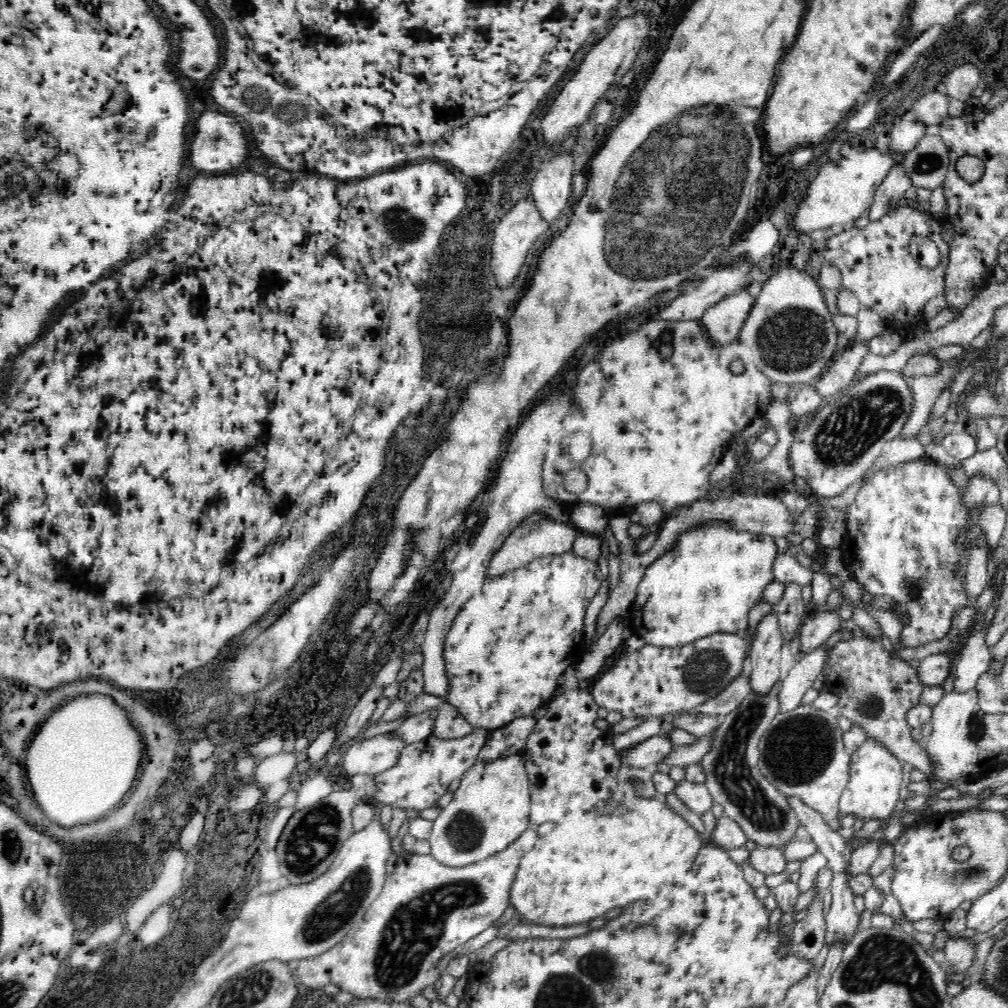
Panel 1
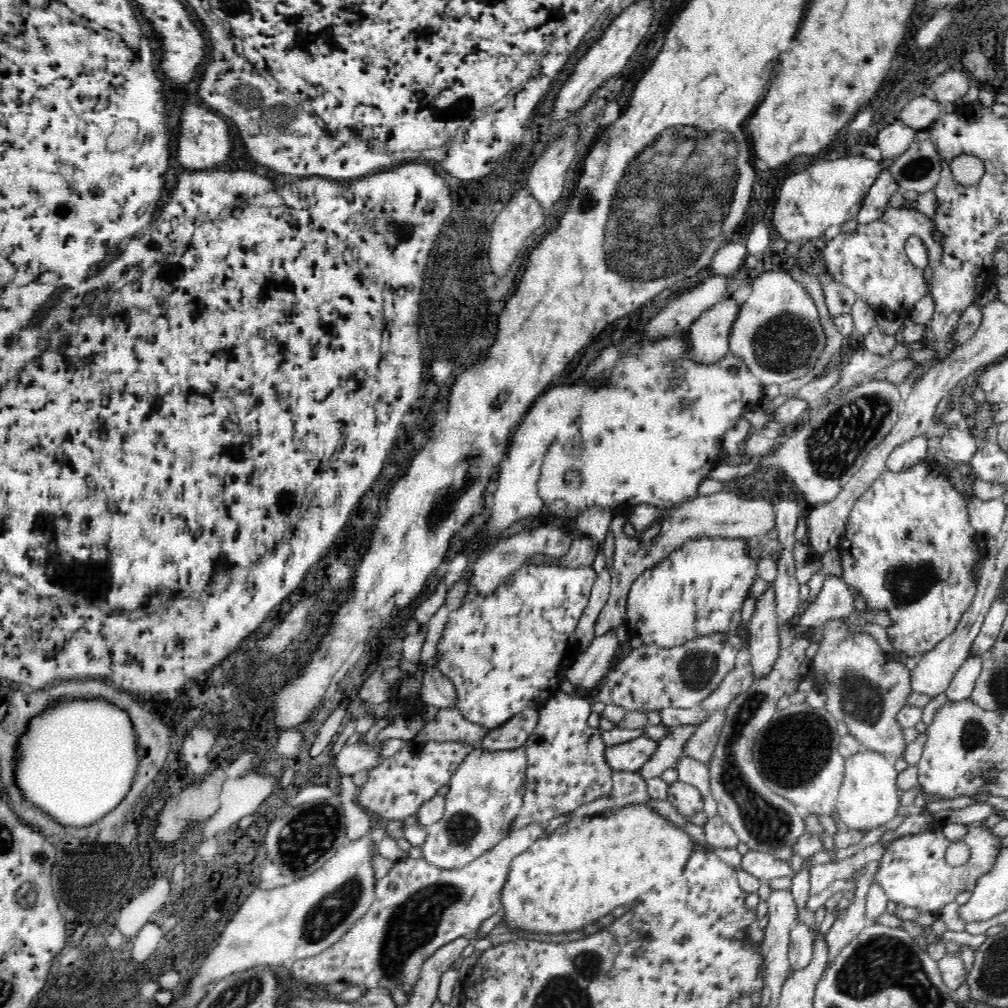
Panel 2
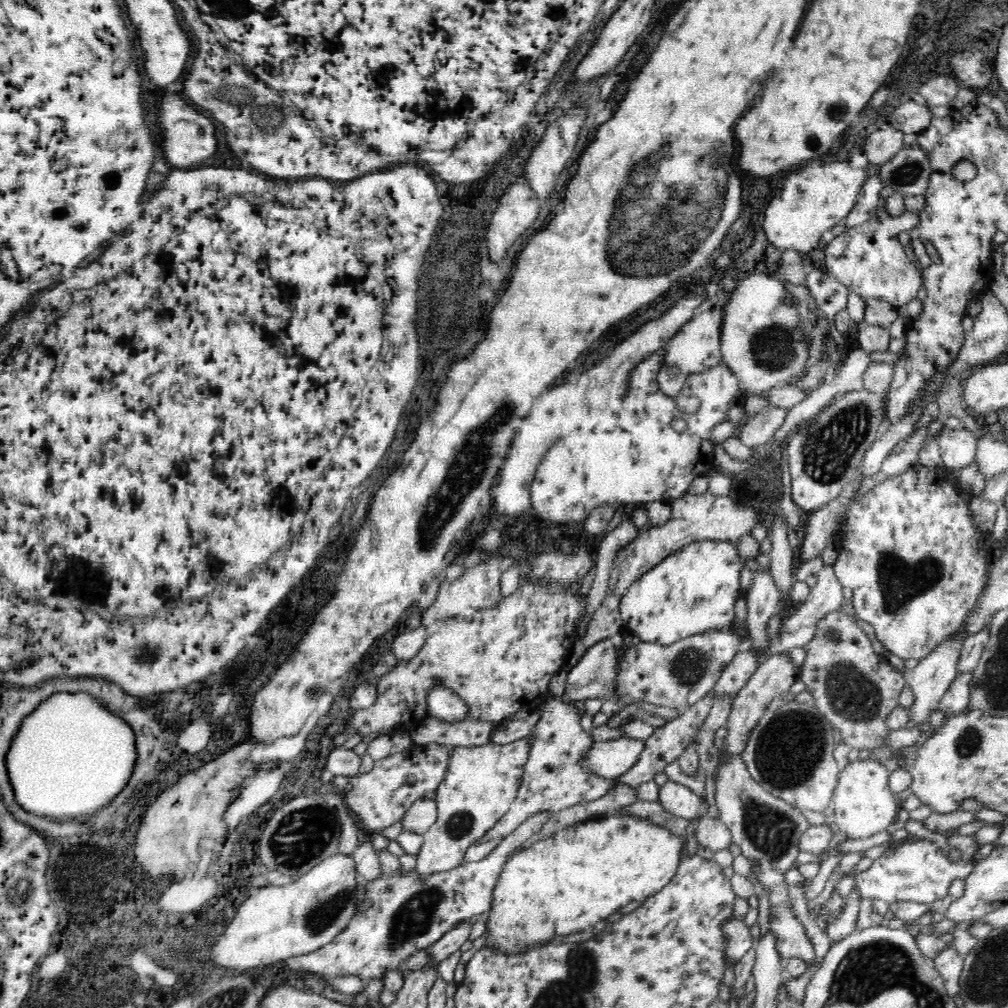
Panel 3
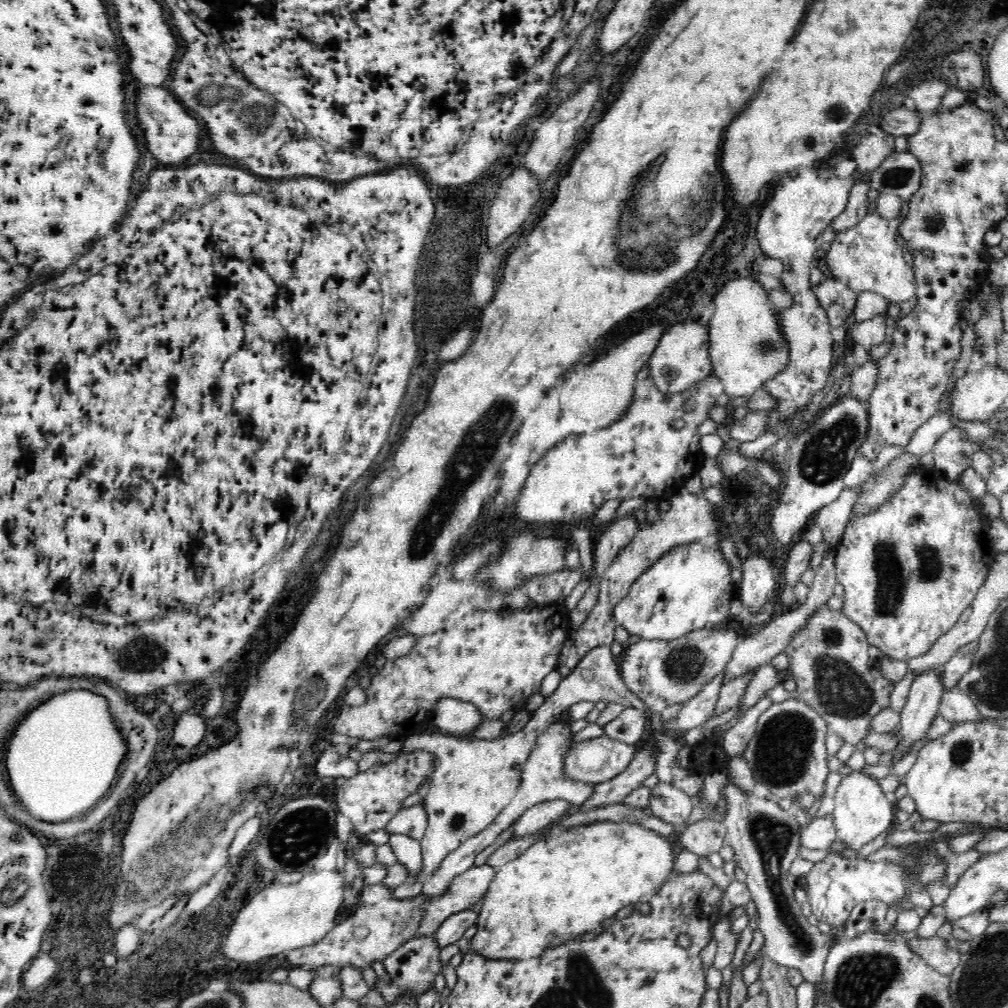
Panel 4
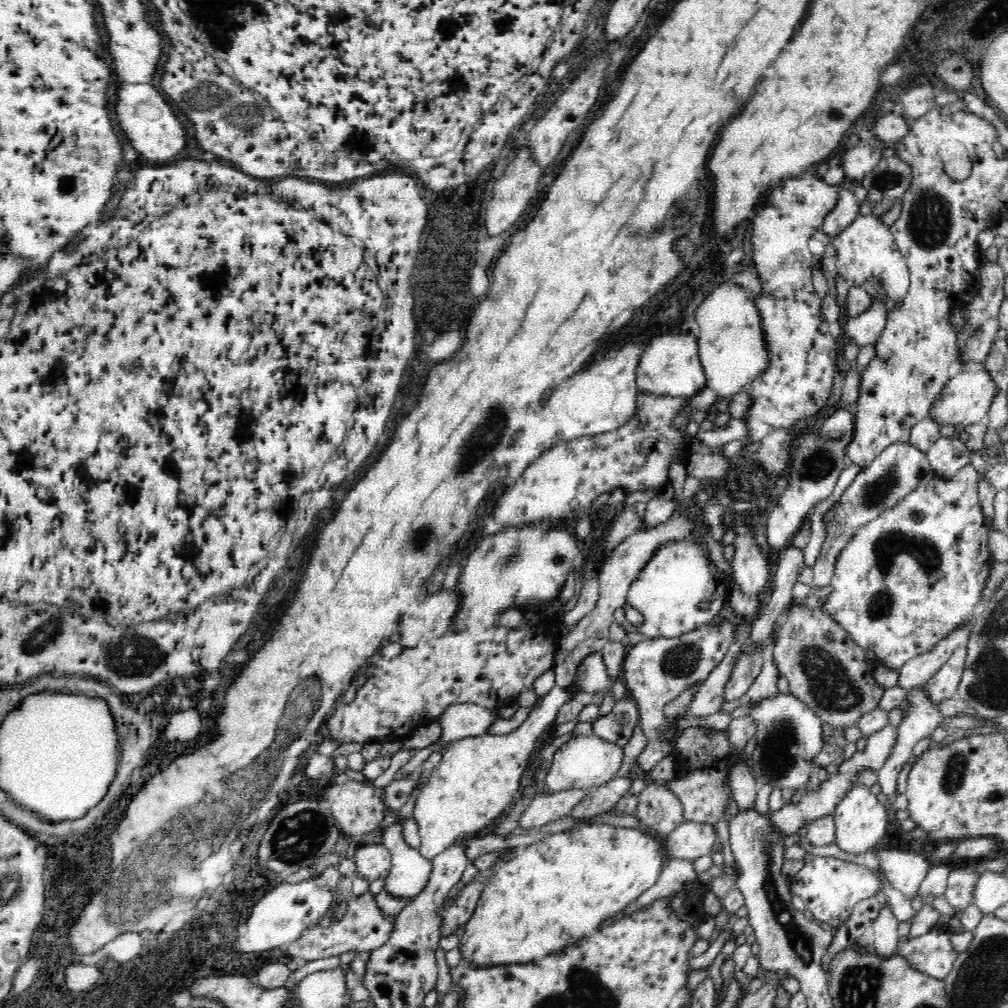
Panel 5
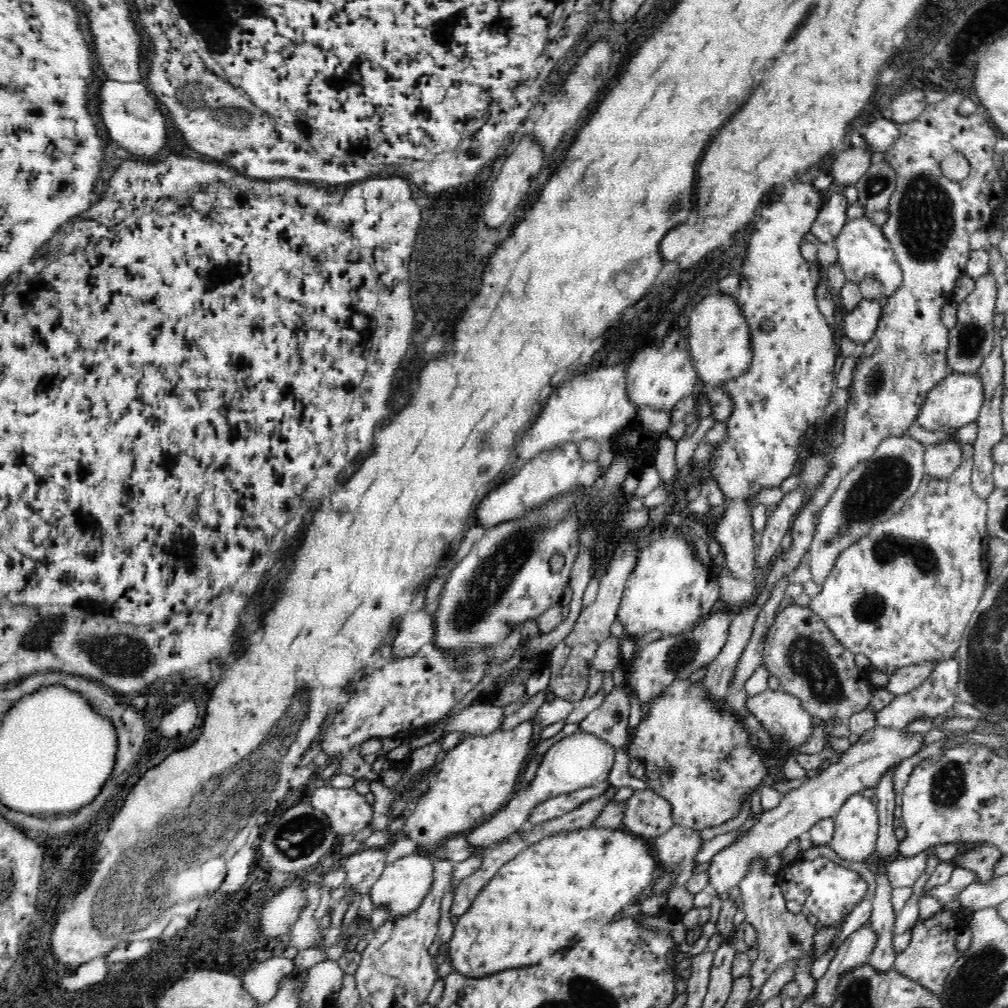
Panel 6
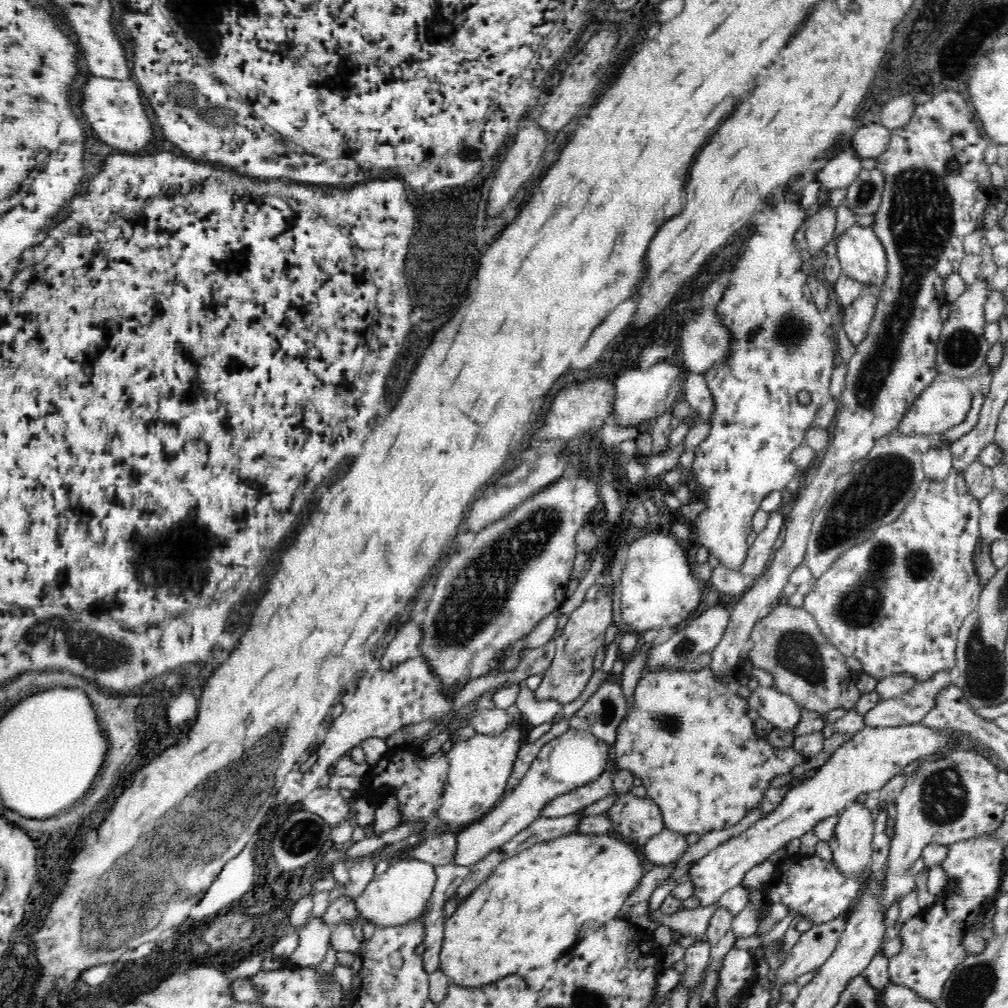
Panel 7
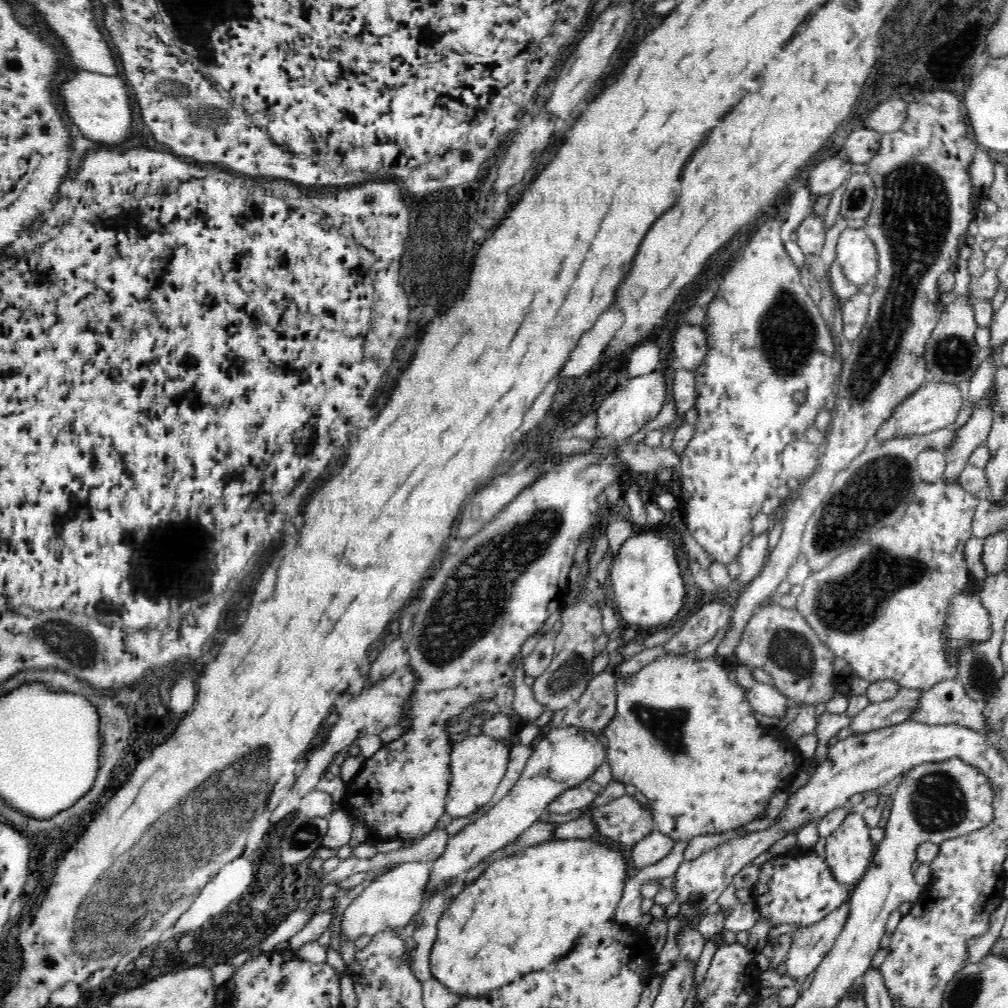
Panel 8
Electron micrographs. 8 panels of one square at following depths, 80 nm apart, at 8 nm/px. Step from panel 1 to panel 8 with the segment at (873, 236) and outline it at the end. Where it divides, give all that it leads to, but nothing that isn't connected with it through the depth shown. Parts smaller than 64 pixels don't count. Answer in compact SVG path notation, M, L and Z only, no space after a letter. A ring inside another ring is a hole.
M844 229L837 241L836 259L846 279L856 286L872 282L878 274L876 246L864 229Z

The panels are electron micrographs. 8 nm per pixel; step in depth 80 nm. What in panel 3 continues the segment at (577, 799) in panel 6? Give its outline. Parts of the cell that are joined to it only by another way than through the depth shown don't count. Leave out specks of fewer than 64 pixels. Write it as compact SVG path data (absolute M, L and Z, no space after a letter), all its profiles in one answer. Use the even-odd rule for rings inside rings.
M539 813L526 818L486 858L461 864L447 872L434 872L426 876L426 880L421 878L415 868L410 872L394 870L390 878L366 882L362 907L346 924L346 928L326 946L310 954L288 958L287 971L330 978L359 976L366 983L374 978L384 980L384 972L388 968L398 971L402 960L416 954L416 950L426 950L438 942L458 922L476 920L478 914L492 910L492 892L499 882L508 856L520 850L526 840L540 832L550 816L552 813Z

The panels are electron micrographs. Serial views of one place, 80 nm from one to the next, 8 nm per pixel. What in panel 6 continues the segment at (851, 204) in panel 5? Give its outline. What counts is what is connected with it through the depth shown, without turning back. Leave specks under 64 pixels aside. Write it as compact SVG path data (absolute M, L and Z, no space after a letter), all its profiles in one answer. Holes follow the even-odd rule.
M832 188L828 192L828 200L813 220L810 232L820 242L832 243L847 223L846 210L848 210L848 199L839 189Z

